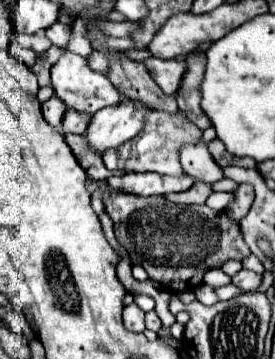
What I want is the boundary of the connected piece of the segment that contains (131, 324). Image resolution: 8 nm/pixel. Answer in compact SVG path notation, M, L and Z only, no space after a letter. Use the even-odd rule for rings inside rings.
M136 303L124 307L124 327L128 331L138 331L142 333L146 327L144 327L144 311L138 309Z

